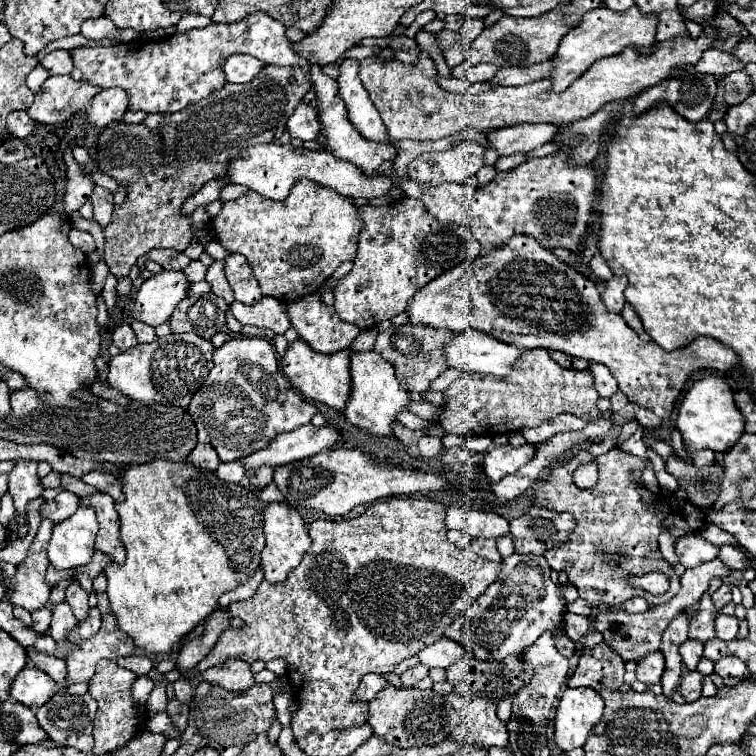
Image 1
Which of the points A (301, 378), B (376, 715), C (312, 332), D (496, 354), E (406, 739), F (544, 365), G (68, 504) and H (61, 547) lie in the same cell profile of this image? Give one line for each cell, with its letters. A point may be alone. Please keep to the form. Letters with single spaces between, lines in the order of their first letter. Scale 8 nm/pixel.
A
B E
C
D
F
G
H

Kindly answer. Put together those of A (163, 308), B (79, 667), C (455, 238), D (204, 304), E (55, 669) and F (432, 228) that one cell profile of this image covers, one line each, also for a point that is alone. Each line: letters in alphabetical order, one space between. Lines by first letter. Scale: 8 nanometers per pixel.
A
B
C F
D
E

